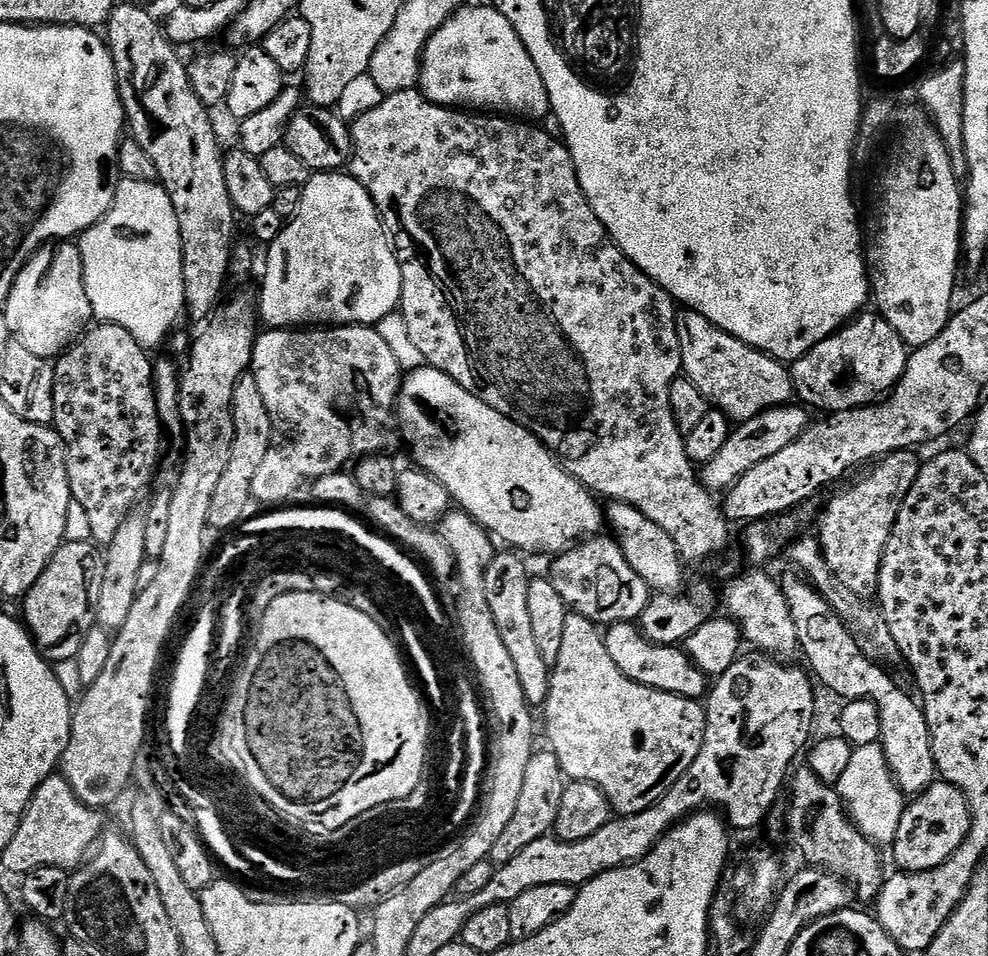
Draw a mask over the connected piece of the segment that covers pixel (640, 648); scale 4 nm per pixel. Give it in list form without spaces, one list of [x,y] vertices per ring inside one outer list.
[[[632,622],[611,625],[603,633],[603,638],[606,654],[610,654],[614,666],[618,666],[618,670],[622,670],[622,674],[626,674],[626,678],[630,678],[642,686],[678,694],[691,700],[700,700],[705,695],[705,674],[701,668],[696,667],[688,659],[688,653],[684,651],[683,647],[650,642],[641,634],[639,627]]]

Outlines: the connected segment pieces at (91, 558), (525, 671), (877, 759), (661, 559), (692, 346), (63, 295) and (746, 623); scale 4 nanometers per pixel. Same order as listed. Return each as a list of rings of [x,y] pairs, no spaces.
[[[65,542],[23,597],[24,616],[31,637],[45,660],[75,660],[85,634],[94,626],[94,601],[100,590],[101,561],[92,542]]]
[[[501,551],[490,562],[486,570],[486,602],[490,606],[490,614],[494,614],[494,622],[498,626],[498,634],[502,634],[502,642],[514,661],[518,670],[518,682],[522,682],[522,694],[526,694],[529,705],[543,706],[548,697],[548,678],[550,666],[542,658],[538,650],[538,642],[534,638],[534,626],[530,623],[530,609],[526,599],[530,573],[519,560],[515,551]]]
[[[880,744],[862,746],[853,751],[850,762],[846,762],[846,771],[842,774],[838,791],[858,831],[877,846],[891,845],[898,834],[898,822],[902,822],[906,797],[892,777]]]
[[[615,502],[607,506],[609,507],[606,508],[607,527],[609,529],[612,527],[611,535],[618,541],[622,554],[626,554],[626,562],[634,566],[634,574],[638,574],[638,578],[642,578],[642,582],[646,582],[653,593],[675,593],[679,589],[676,587],[680,583],[681,585],[685,583],[685,565],[680,559],[680,551],[674,538],[670,538],[670,534],[662,530],[662,526],[650,522],[650,518],[646,518],[646,514],[642,514],[634,506]]]
[[[681,307],[676,313],[676,333],[682,350],[683,375],[698,386],[713,409],[727,414],[729,421],[749,420],[793,399],[792,374],[781,361],[726,334],[701,312]]]
[[[60,242],[55,246],[39,248],[25,262],[24,269],[12,283],[10,294],[2,304],[2,315],[6,318],[9,337],[43,360],[55,361],[71,344],[75,344],[94,320],[90,298],[86,298],[84,267],[79,247],[72,242]]]
[[[748,570],[745,576],[736,576],[722,592],[722,604],[728,607],[727,615],[735,620],[740,635],[752,643],[757,652],[773,658],[792,658],[800,652],[798,634],[794,630],[794,618],[790,618],[790,606],[784,597],[784,589],[764,573],[764,570]]]

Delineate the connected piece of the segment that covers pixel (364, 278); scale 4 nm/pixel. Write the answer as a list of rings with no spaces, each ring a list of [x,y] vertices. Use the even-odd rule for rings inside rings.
[[[343,171],[338,172],[317,172],[309,175],[308,180],[300,189],[302,202],[298,202],[298,214],[285,223],[283,230],[274,238],[274,242],[267,245],[268,261],[264,264],[264,289],[258,296],[258,316],[264,320],[269,329],[272,330],[304,330],[309,326],[343,326],[345,324],[363,324],[374,326],[386,314],[397,311],[400,307],[400,295],[402,294],[402,270],[398,266],[396,251],[392,248],[392,243],[388,241],[388,236],[384,233],[384,224],[380,221],[378,210],[370,198],[370,194],[351,175]]]

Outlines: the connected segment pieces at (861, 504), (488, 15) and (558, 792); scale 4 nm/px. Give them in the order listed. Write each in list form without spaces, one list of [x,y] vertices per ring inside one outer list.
[[[915,451],[892,452],[875,461],[868,472],[849,492],[840,492],[824,508],[820,516],[818,539],[830,570],[840,586],[855,596],[872,598],[880,587],[880,567],[886,542],[894,530],[898,510],[918,478],[921,457]]]
[[[495,6],[460,8],[429,38],[420,60],[418,87],[431,104],[503,114],[524,122],[544,122],[540,120],[549,119],[552,110],[534,58]]]
[[[551,750],[533,751],[530,763],[526,766],[526,774],[522,778],[522,791],[518,797],[518,806],[505,832],[494,842],[494,850],[490,857],[493,864],[499,866],[510,862],[510,858],[522,854],[530,842],[538,842],[538,838],[549,835],[556,827],[558,805],[562,802],[562,790],[566,783],[564,771]]]

